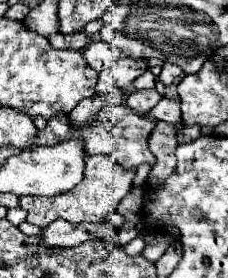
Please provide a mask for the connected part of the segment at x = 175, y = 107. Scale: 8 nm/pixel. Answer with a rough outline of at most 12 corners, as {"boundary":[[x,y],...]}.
{"boundary":[[166,97],[158,101],[152,113],[152,121],[182,123],[178,101]]}

